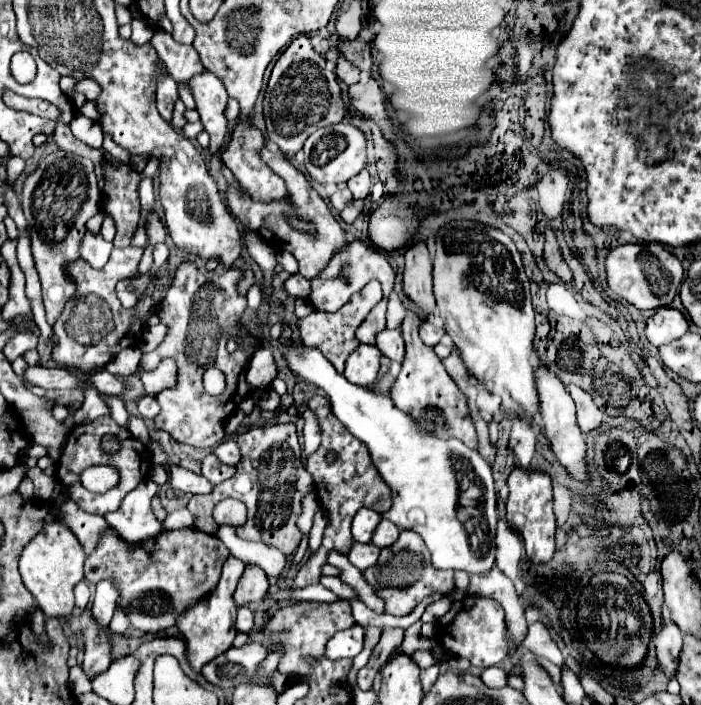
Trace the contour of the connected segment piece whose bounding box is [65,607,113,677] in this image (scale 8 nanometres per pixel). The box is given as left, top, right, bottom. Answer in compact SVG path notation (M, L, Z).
M89 607L73 613L73 617L65 619L73 633L81 633L85 641L85 661L83 671L87 677L103 673L111 665L111 641L107 631L95 621Z

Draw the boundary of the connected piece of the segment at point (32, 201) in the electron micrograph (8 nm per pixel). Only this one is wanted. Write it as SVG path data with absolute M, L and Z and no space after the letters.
M51 153L41 159L39 167L27 175L23 183L23 213L29 225L31 251L43 287L43 303L47 323L53 325L65 309L65 303L75 297L75 281L67 277L67 265L79 261L79 247L87 233L87 219L99 211L101 193L91 159L73 153Z

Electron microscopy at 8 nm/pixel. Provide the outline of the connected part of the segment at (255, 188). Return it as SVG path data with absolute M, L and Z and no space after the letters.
M241 123L235 127L235 131L231 133L231 141L227 145L227 149L223 151L223 163L233 171L235 179L251 193L253 199L257 201L275 201L275 199L283 199L287 189L285 189L285 181L275 175L261 159L259 159L259 149L263 147L263 135L259 133L259 129L255 129L249 123Z

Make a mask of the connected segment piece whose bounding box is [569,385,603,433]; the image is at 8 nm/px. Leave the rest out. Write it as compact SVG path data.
M569 385L569 393L577 405L577 423L579 423L581 431L589 433L589 431L597 429L603 423L603 411L595 405L593 397L577 385Z

